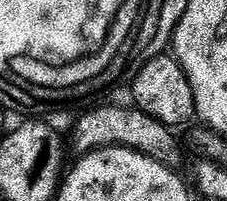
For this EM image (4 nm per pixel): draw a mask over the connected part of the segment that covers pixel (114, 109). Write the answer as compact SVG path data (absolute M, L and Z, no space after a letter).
M107 105L85 114L77 123L73 141L81 153L99 150L102 147L127 147L131 150L149 156L172 169L181 169L185 157L178 141L173 137L174 132L164 123L149 117L144 111L136 107L121 107Z

